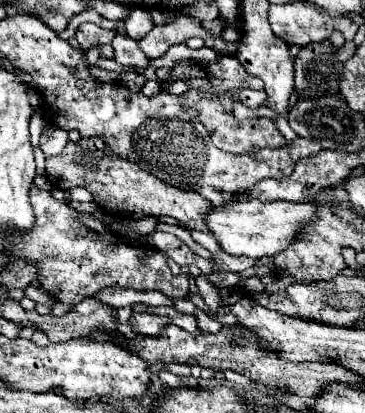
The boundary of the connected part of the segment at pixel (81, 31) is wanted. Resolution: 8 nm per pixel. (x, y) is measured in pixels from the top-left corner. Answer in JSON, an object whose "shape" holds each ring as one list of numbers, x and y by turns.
{"shape":[[81,23,77,33,75,33,75,39,79,41,83,51,87,51,91,47,97,47,97,45,103,45,103,43,111,43,113,37,115,37,115,31,101,29,95,23]]}

